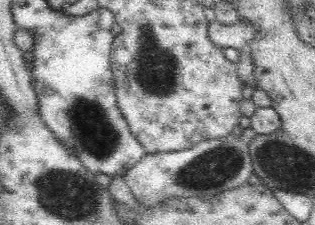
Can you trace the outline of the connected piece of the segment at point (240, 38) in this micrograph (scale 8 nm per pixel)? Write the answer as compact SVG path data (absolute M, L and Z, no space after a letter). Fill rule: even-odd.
M216 20L208 23L207 36L209 42L221 48L247 49L247 44L253 40L255 25L240 21L232 25L222 25Z

